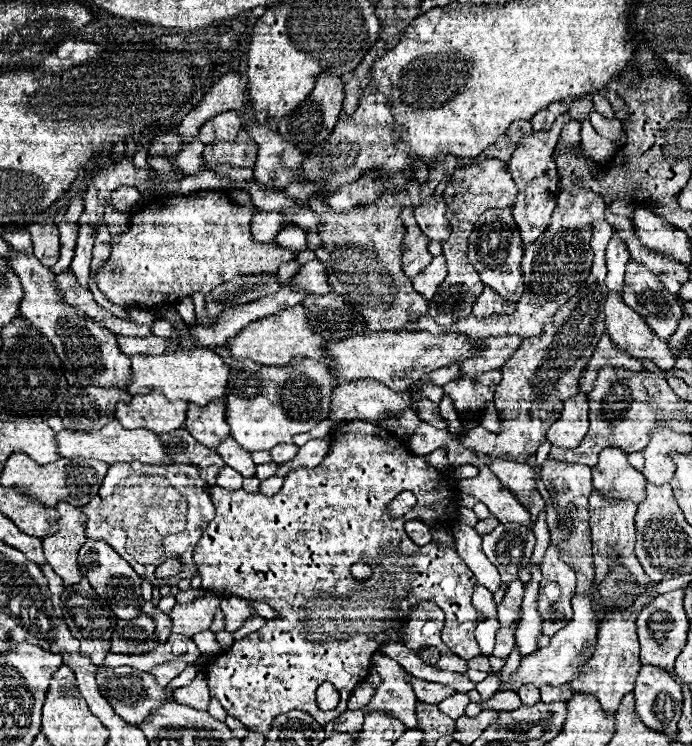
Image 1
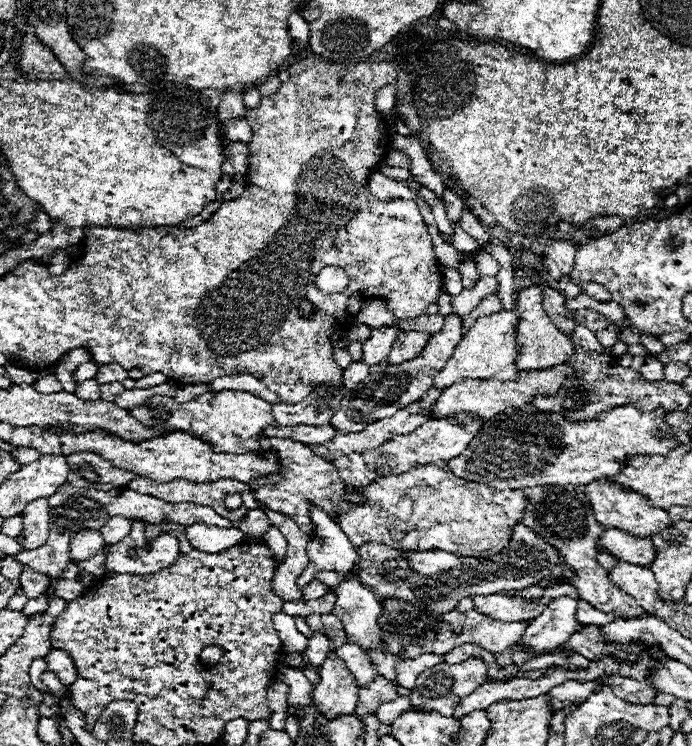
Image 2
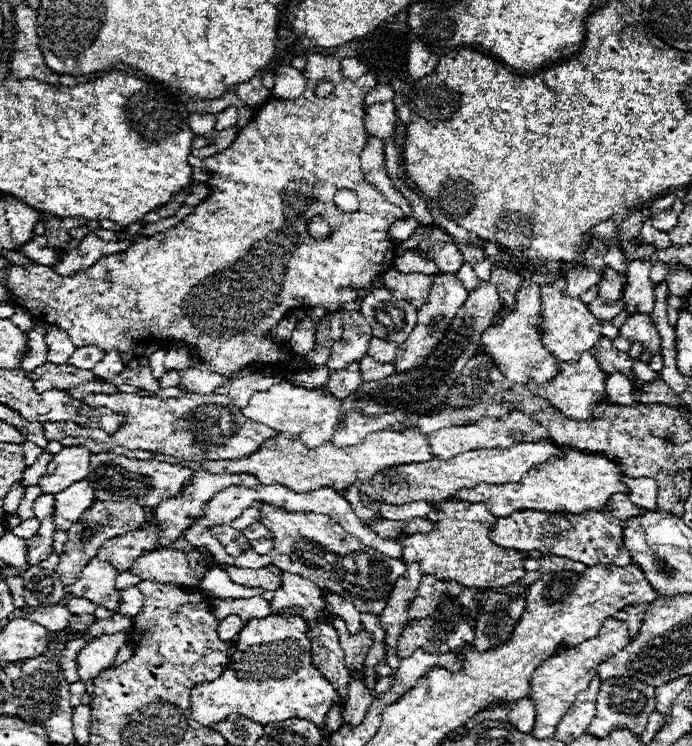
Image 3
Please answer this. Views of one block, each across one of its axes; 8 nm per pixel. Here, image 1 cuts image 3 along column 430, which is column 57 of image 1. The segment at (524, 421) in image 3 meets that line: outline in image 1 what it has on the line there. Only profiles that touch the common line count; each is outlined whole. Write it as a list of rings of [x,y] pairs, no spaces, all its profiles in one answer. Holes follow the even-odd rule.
[[[118,420],[108,422],[104,428],[96,430],[96,432],[72,432],[72,430],[62,430],[56,434],[56,448],[58,454],[62,458],[94,458],[94,460],[102,460],[108,464],[116,464],[116,462],[134,462],[140,460],[144,464],[154,464],[154,462],[166,462],[170,464],[170,456],[166,454],[166,448],[162,446],[162,442],[158,440],[156,434],[148,432],[148,430],[126,430]]]

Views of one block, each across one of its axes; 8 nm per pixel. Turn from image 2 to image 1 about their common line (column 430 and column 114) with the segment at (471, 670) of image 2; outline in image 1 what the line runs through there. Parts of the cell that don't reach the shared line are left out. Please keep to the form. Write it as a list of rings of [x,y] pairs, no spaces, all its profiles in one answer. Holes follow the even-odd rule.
[[[98,666],[96,684],[98,684],[102,696],[116,710],[116,714],[120,718],[124,718],[128,724],[140,724],[150,716],[150,710],[162,706],[164,702],[174,702],[172,698],[168,698],[166,688],[160,688],[148,672],[136,672],[136,668],[130,668],[130,666],[118,666],[118,668]]]

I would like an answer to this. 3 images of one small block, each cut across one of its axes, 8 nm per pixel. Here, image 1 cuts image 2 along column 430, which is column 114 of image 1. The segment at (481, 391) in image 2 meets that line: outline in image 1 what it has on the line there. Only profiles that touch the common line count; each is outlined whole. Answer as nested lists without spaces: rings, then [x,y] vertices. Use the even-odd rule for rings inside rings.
[[[160,392],[136,394],[128,404],[120,402],[116,406],[114,416],[128,430],[146,428],[154,434],[162,434],[184,426],[186,402],[184,400],[170,402]]]

